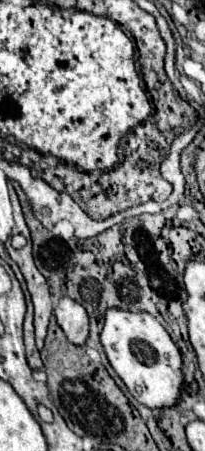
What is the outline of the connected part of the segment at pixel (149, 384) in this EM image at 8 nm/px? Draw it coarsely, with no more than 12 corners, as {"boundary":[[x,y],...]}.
{"boundary":[[106,309],[100,343],[138,403],[178,403],[182,357],[146,311]]}

